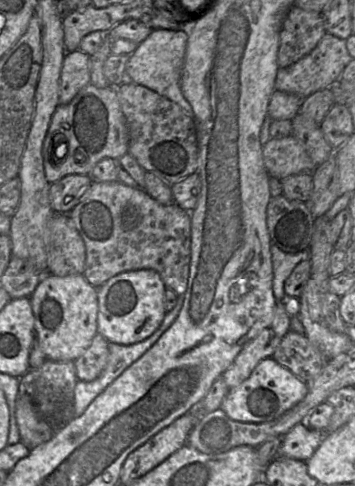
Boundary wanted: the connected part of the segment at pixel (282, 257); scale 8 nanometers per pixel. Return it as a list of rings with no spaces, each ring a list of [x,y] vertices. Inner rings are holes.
[[[271,243],[270,252],[273,267],[273,293],[277,302],[285,302],[288,299],[284,289],[285,280],[300,261],[309,259],[309,250],[287,253]]]

